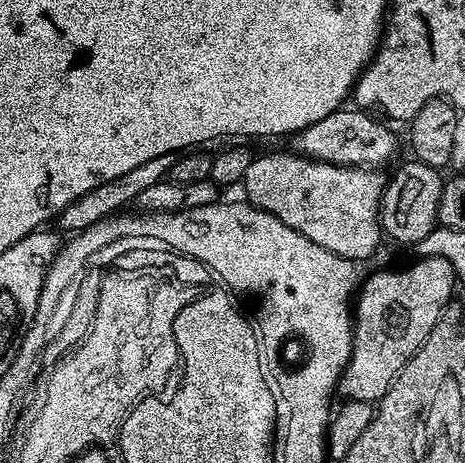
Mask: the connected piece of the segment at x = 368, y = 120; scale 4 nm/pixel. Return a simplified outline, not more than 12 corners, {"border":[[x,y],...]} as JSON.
{"border":[[360,108],[299,131],[291,147],[338,166],[383,167],[398,140]]}

